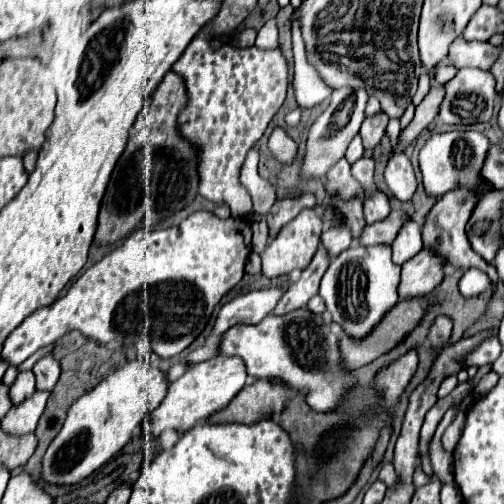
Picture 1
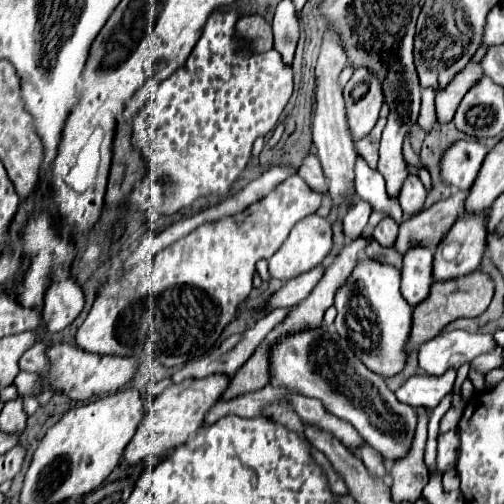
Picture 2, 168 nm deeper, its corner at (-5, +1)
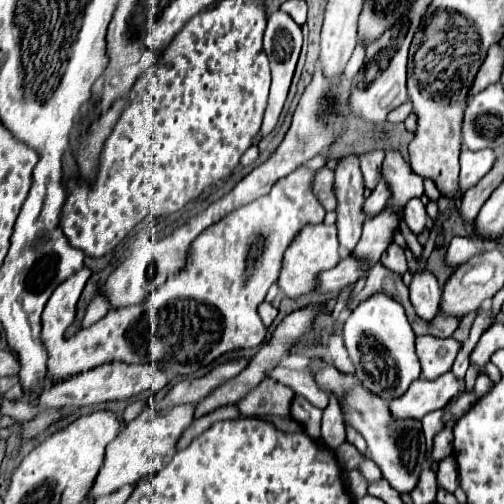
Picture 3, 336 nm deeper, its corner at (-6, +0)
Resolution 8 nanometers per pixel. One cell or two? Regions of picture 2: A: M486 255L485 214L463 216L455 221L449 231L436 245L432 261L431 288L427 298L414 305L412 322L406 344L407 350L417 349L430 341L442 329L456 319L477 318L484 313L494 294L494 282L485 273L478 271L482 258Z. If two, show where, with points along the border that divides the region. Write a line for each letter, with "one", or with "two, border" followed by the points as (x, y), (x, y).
A: two, border (477, 270), (448, 280), (434, 282)

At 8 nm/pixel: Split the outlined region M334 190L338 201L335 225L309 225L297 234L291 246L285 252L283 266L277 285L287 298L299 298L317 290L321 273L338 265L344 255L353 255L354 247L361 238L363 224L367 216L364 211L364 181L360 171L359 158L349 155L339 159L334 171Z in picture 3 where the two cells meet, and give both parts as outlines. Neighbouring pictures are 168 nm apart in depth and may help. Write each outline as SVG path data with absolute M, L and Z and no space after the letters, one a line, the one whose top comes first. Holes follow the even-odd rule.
M349 155L339 159L334 175L334 190L338 201L335 211L337 239L342 254L353 255L367 219L364 211L365 187L359 158Z
M309 225L297 234L291 246L285 252L283 266L278 277L277 285L281 293L287 298L299 298L303 295L313 293L317 290L321 273L331 270L338 265L342 259L337 239L336 225Z

